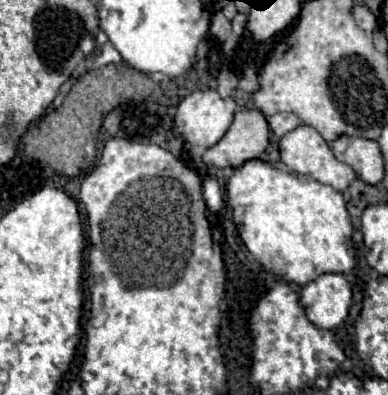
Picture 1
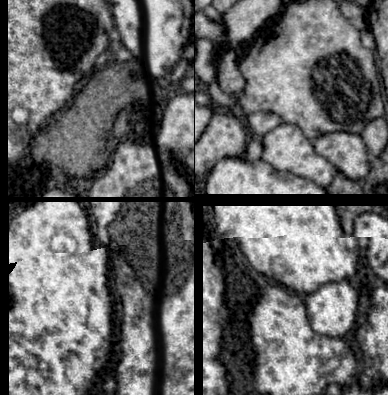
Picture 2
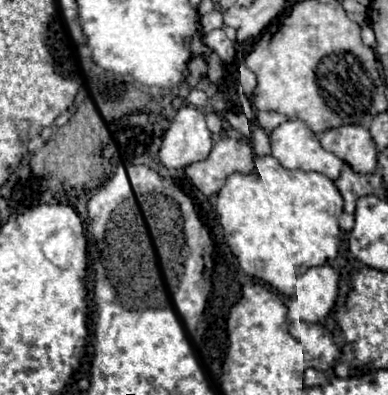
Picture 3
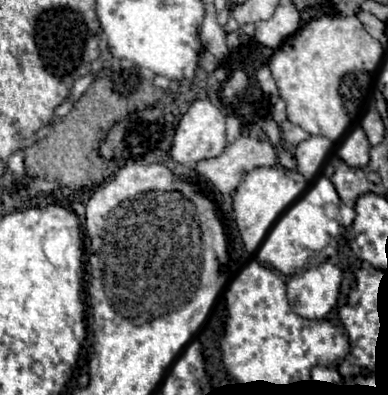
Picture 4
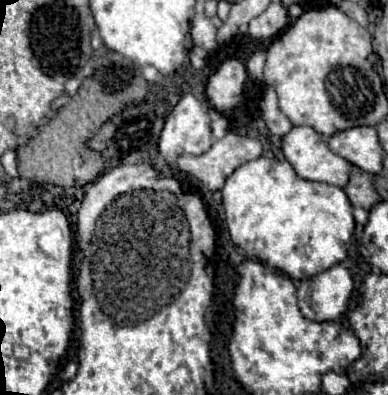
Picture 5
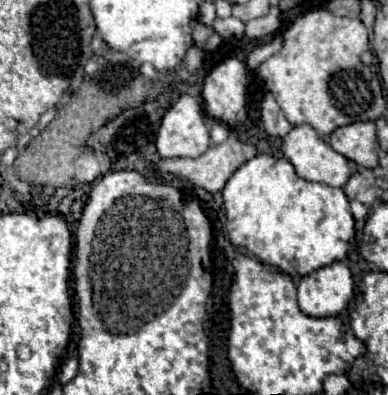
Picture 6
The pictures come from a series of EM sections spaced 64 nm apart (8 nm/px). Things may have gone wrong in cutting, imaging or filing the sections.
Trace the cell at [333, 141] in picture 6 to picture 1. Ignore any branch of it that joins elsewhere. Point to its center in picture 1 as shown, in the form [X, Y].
[364, 155]

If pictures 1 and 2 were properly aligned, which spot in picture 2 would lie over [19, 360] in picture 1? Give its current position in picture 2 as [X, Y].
[50, 362]

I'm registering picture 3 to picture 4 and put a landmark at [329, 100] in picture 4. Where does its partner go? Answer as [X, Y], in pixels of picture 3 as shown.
[306, 84]

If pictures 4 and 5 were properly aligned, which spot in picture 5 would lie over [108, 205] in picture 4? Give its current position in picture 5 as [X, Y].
[100, 200]

